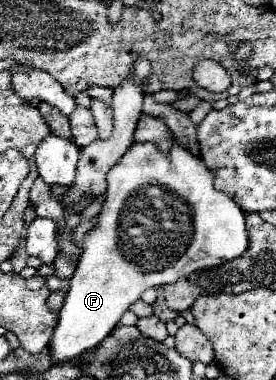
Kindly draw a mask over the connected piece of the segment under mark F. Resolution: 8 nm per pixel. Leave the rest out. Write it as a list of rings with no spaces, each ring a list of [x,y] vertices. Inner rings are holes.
[[[175,136],[171,142],[169,152],[161,152],[157,144],[151,142],[133,142],[123,158],[107,172],[105,202],[97,214],[97,224],[85,234],[83,254],[69,280],[69,292],[51,338],[53,364],[71,360],[81,352],[95,348],[147,288],[177,282],[191,272],[219,266],[247,250],[245,214],[241,208],[237,208],[231,196],[215,190],[215,174],[199,156],[183,148]]]

